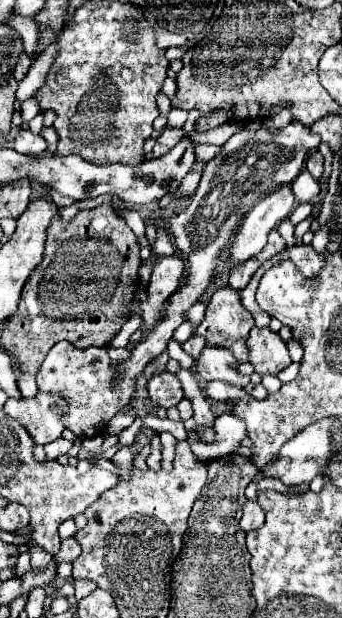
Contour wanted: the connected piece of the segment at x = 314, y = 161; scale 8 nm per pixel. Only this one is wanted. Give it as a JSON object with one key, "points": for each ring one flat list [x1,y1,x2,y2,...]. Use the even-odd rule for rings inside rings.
{"points":[[312,151,312,153,308,155,308,159,306,159,306,169,310,171,310,175,312,175,314,179,320,179,320,177,322,177,322,155,320,155,320,151]]}

